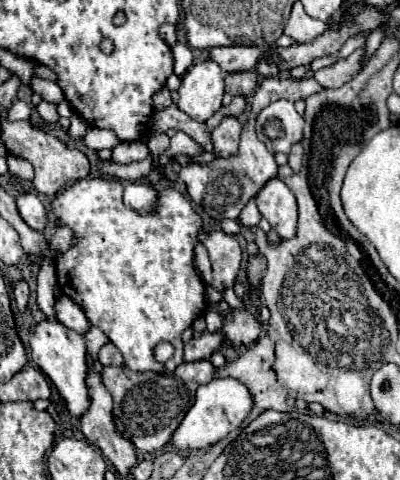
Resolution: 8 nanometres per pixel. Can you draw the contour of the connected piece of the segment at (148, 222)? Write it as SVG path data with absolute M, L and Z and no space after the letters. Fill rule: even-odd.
M86 177L86 179L76 181L74 185L64 187L60 193L56 193L56 197L50 203L50 207L54 211L54 217L56 217L56 225L72 229L72 235L74 235L68 251L62 251L62 253L56 255L56 261L54 261L54 265L56 265L56 279L58 279L58 285L60 285L62 293L66 297L70 297L76 305L80 305L80 309L86 313L90 323L94 327L102 329L106 333L106 337L122 351L126 367L130 367L132 371L156 371L156 373L160 373L160 371L174 371L184 361L184 344L182 341L184 329L188 329L200 315L204 315L204 311L208 307L208 301L206 301L206 283L202 281L202 277L194 269L194 247L198 243L198 235L200 235L200 229L202 229L202 219L192 209L190 201L184 195L180 195L178 191L174 191L174 189L160 191L160 211L154 213L154 215L146 215L146 217L144 215L136 215L136 211L128 211L128 207L124 207L122 191L124 191L122 183L116 181L114 177ZM162 341L168 341L174 347L174 355L166 363L158 363L154 359L154 347L158 343L162 343Z

